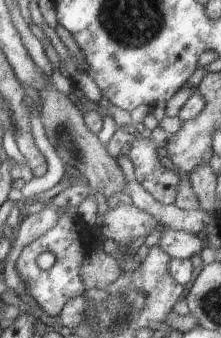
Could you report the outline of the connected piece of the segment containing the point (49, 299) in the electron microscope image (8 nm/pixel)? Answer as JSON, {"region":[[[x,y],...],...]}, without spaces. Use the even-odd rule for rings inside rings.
{"region":[[[69,205],[57,209],[58,221],[55,226],[24,247],[16,261],[16,271],[24,285],[28,285],[28,296],[32,297],[50,317],[58,316],[68,301],[85,294],[80,263],[90,251],[90,239],[84,225],[75,222],[74,218],[80,216],[79,213],[64,212],[67,208],[70,209]],[[44,252],[50,252],[56,256],[56,263],[46,270],[41,269],[37,263],[38,256]]]}

